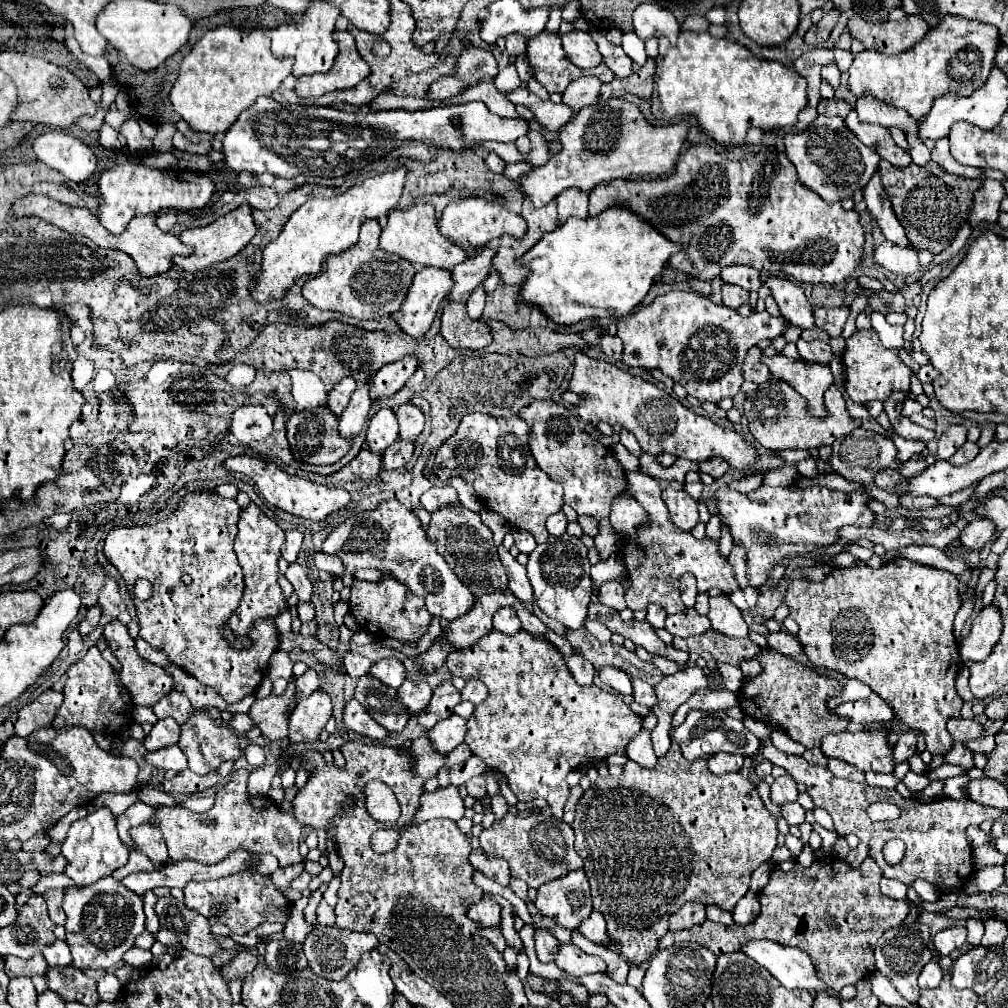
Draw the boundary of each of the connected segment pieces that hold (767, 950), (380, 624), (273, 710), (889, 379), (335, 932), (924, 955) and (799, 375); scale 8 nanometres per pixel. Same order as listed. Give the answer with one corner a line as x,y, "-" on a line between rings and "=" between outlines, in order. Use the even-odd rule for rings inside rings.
751,940
741,952
767,968
787,990
807,990
811,994
831,992
821,978
815,976
811,956
799,948
787,948
771,940
=
383,574
379,582
353,580
349,606
359,628
379,638
397,638
401,642
413,642
427,632
431,622
431,614
427,612
423,598
411,594
411,590
407,590
407,586
403,586
397,578
391,578
391,574
=
293,678
287,684
283,694
269,694
267,698
257,698
249,710
249,718
255,722
255,728
261,730
261,736
267,740
283,740
289,734
289,712
291,702
295,700
295,682
=
857,330
847,340
843,354
843,366
847,372
847,394
853,402
865,404
869,400
885,400
893,390
909,390
911,370
899,360
897,350
885,348
873,330
=
317,924
305,938
303,942
303,952
309,960
311,970
317,976
323,976
327,980
341,980
361,958
363,952
373,950
379,944
379,940
375,938
375,934
367,934
367,932
351,932
351,930
343,930
337,926
323,926
=
901,924
895,928
885,930
885,934
877,940
875,946
875,968
887,976
893,986
897,988
897,992
909,1000
909,1002
917,1002
919,998
919,986
917,986
917,976
923,970
923,966
931,960
931,952
929,952
929,944
931,944
931,928
927,924
=
783,354
763,356
763,362
769,366
773,376
789,382
809,402
809,412
813,416
826,414
823,394
833,384
833,374
829,366
819,362
791,360

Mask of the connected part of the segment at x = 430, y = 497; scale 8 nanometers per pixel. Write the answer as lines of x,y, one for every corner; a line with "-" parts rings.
432,486
429,489
429,492
425,492
425,494
421,496
421,504
423,504
429,512
437,510
437,508
439,508
439,506
443,506
443,504
455,504
457,502
457,492
450,486

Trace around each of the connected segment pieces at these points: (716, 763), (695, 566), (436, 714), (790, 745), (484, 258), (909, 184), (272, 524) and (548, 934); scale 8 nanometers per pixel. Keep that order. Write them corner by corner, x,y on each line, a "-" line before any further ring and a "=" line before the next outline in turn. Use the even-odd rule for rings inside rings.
715,754
715,758
709,758
709,770
713,774
739,772
741,766
743,766
743,756
735,756
735,754
=
637,470
627,472
629,486
627,490
633,492
633,498
647,510
651,524
637,530
637,536
623,542
621,554
625,556
627,576
631,580
631,588
625,594
627,606
631,610
645,610
647,604
655,602
665,608
667,614
675,614
685,608
679,596
679,578
683,572
693,572
697,578
697,590
707,592
711,588
719,588
725,594
739,590
739,582
733,576
733,566
727,558
719,554
719,540
705,536
697,540
691,532
679,530
671,522
671,514
667,514
667,506
661,498
661,486
655,478
649,478
=
445,680
433,690
433,698
429,706
417,714
417,720
423,728
431,730
437,722
441,722
443,718
449,718
453,714
453,708
459,702
461,702
459,690
455,690
455,686
449,680
=
773,730
771,732
771,742
775,742
775,746
783,752
791,752
791,754
803,754
807,748
795,740
791,740
783,730
=
483,246
483,250
477,250
477,254
469,256
467,262
461,262
459,266
455,266
453,268
455,286
449,298
457,302
467,302
471,292
477,286
481,286
483,280
493,270
493,258
495,258
495,252
489,246
=
881,160
879,168
881,182
887,190
899,222
907,232
911,246
917,250
929,250
933,254
945,250
953,242
959,228
967,222
973,206
973,194
981,188
983,180
967,180
963,176
949,174
941,166
937,166
935,170
927,170
925,166
917,166
913,162
905,168
895,168
893,164
=
253,502
245,510
241,510
237,528
239,532
235,538
235,552
237,552
239,564
243,566
243,574
245,574
245,594
243,594
239,608
229,618
229,628
235,634
245,634
245,630
253,624
253,620
277,616
287,610
287,600
285,596
281,598
281,588
277,584
277,576
279,576
277,560
281,556
279,550
285,542
285,532
277,526
275,520
267,518
261,512
261,508
=
535,928
535,950
541,962
555,962
555,956
559,954
561,944
563,942
551,930

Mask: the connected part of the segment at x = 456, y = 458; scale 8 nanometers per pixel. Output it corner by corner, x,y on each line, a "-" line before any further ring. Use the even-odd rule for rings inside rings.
479,412
467,414
457,432
439,446
433,472
443,484
449,476
461,476
477,490
487,508
501,514
513,528
531,532
541,544
549,536
545,528
547,516
559,512
563,506
563,486
535,466
527,436
529,428
521,418
491,418

